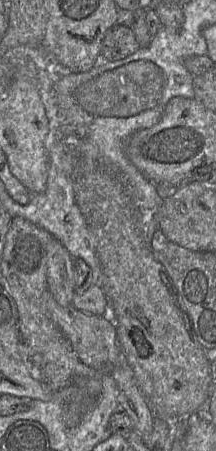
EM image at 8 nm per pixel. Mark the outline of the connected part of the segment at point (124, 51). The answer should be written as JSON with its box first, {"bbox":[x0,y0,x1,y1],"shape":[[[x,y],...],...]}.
{"bbox":[101,25,140,61],"shape":[[[114,25],[109,28],[101,46],[101,60],[118,61],[128,57],[140,48],[129,26]]]}

